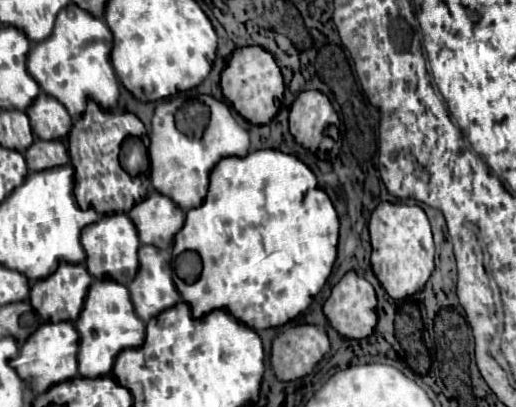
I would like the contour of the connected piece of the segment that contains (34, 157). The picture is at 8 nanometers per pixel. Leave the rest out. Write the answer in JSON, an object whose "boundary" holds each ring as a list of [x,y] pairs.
{"boundary":[[[36,140],[26,152],[24,152],[28,170],[38,172],[38,170],[48,170],[54,166],[64,166],[70,164],[70,156],[66,146],[60,140]]]}

